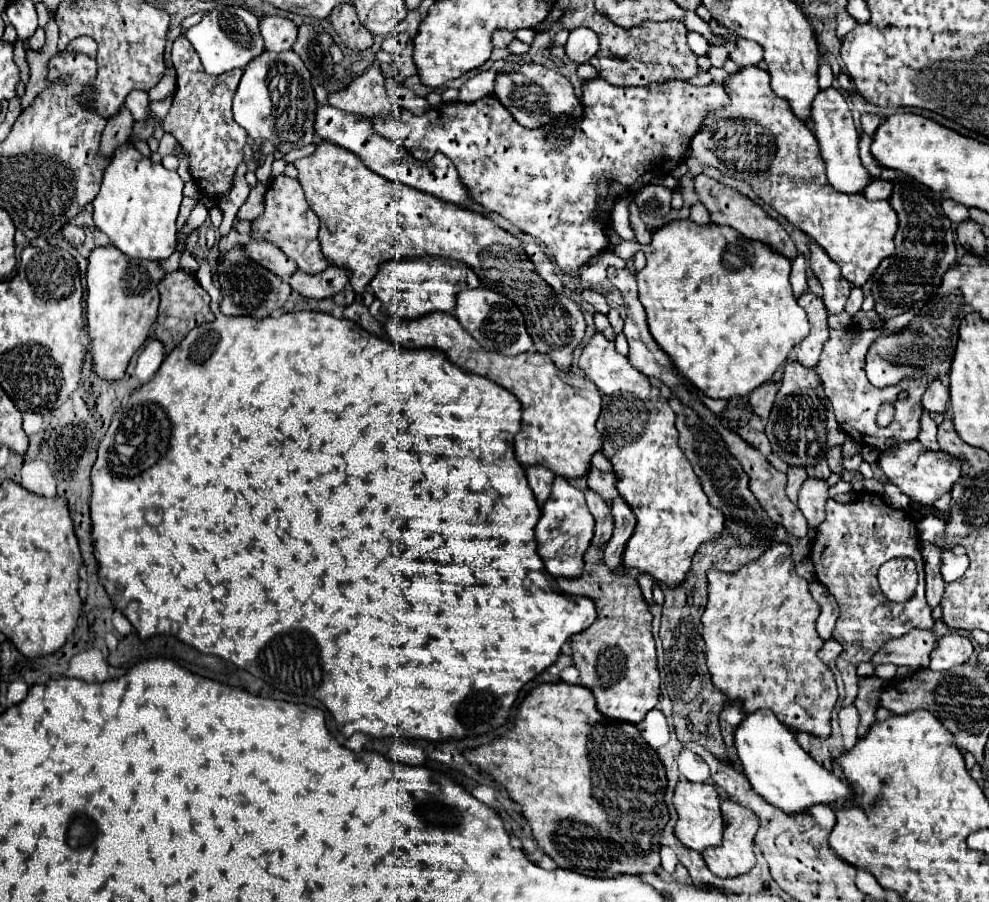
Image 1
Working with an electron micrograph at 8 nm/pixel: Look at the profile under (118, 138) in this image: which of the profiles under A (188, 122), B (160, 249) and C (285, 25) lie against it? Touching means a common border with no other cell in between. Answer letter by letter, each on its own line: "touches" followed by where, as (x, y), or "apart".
A: apart
B: touches (120, 145)
C: apart

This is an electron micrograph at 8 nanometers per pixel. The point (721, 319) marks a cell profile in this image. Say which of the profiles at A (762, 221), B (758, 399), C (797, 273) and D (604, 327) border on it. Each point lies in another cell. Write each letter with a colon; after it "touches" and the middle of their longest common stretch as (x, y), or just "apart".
A: touches (753, 240)
B: touches (757, 387)
C: touches (790, 283)
D: apart

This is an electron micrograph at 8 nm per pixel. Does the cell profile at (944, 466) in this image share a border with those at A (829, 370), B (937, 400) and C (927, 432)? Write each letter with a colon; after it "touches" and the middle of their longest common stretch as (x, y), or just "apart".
A: touches (898, 442)
B: apart
C: touches (926, 448)

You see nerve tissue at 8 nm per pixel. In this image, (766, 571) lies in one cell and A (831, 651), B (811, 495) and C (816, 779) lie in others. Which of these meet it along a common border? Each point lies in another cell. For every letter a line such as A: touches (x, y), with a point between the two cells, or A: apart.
A: touches (819, 657)
B: apart
C: touches (774, 715)

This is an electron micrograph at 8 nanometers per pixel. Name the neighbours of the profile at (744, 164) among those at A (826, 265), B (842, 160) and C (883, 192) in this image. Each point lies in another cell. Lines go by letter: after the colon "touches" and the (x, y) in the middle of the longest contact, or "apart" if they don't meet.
A: touches (832, 261)
B: touches (825, 167)
C: touches (874, 200)

